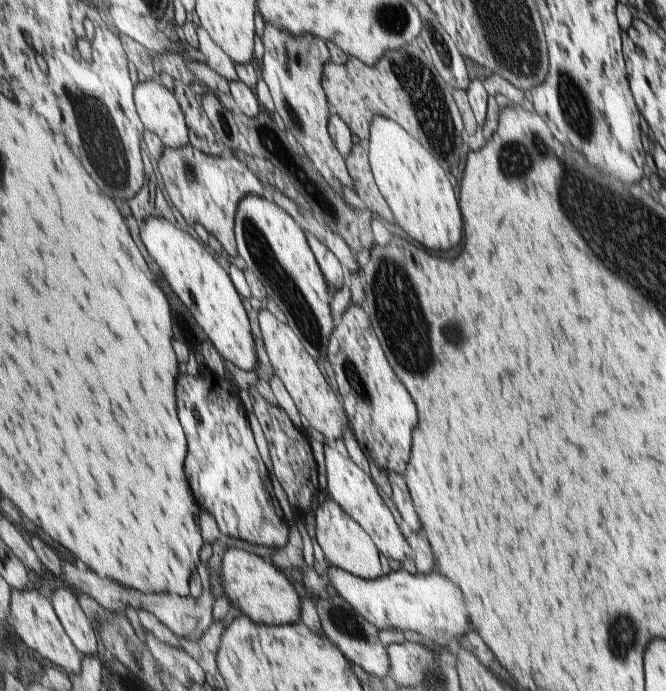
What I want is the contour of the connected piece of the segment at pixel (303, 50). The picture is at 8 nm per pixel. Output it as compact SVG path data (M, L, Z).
M270 22L264 23L262 34L264 56L260 74L266 82L285 128L291 130L298 144L312 160L320 176L342 196L344 188L353 188L345 158L336 150L328 132L332 110L323 89L323 68L331 61L327 43L312 34L292 36L286 30L278 30Z

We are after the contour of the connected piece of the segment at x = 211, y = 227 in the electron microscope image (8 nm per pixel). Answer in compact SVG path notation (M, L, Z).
M188 143L184 148L168 148L162 151L160 160L156 161L160 174L164 178L164 188L170 196L172 204L180 212L180 220L189 226L200 226L208 234L213 235L228 254L236 256L237 244L234 240L234 218L238 204L244 196L265 196L266 190L256 173L248 168L242 157L235 154L226 154L216 158L196 150Z

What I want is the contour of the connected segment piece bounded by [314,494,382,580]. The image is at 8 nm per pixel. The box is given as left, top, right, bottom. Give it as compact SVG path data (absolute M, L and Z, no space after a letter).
M322 494L318 508L315 508L316 538L320 548L329 562L340 570L345 570L364 580L376 580L380 578L380 554L378 545L367 531L360 528L359 522L350 518L334 499Z

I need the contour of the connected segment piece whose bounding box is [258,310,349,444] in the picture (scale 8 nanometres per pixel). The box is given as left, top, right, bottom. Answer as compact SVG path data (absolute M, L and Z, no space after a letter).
M260 310L258 316L260 316L259 325L263 336L263 353L269 356L273 374L282 380L282 384L292 397L302 419L308 421L308 424L318 430L324 438L327 438L330 444L335 440L340 440L344 436L344 430L348 428L349 422L344 416L342 403L331 388L331 384L328 384L324 378L316 361L306 352L293 330L278 320L274 314L268 310Z

